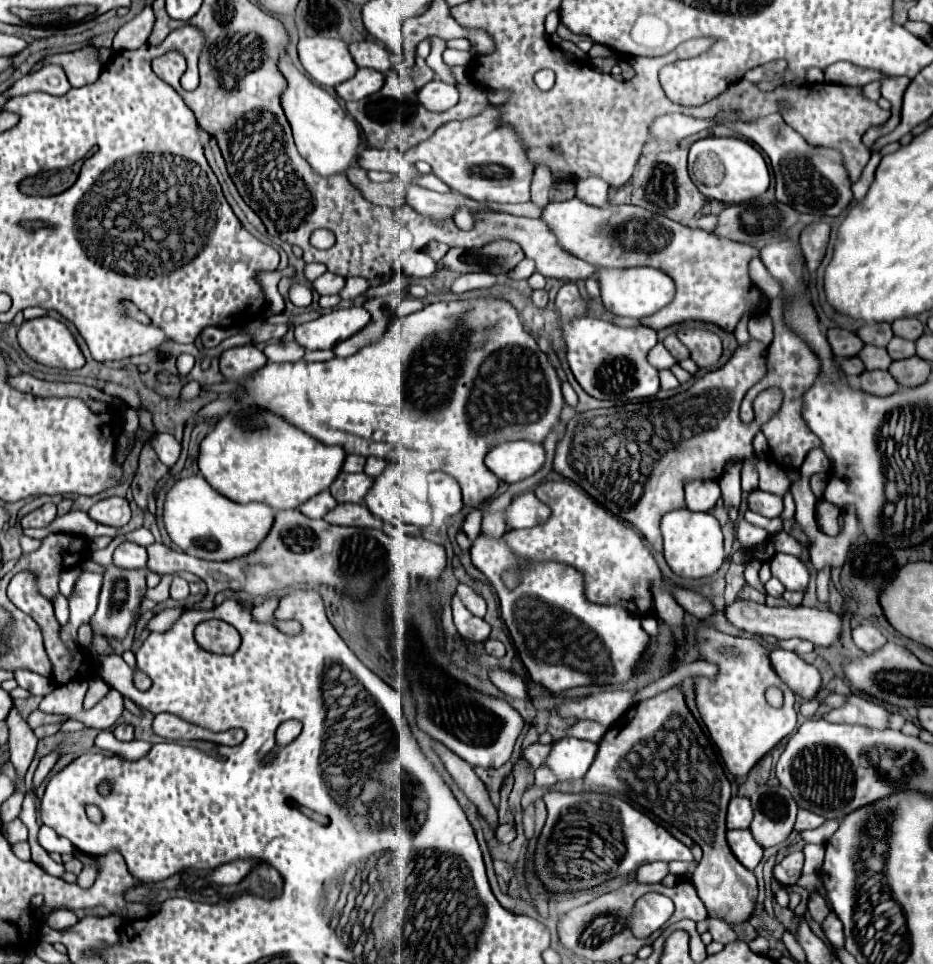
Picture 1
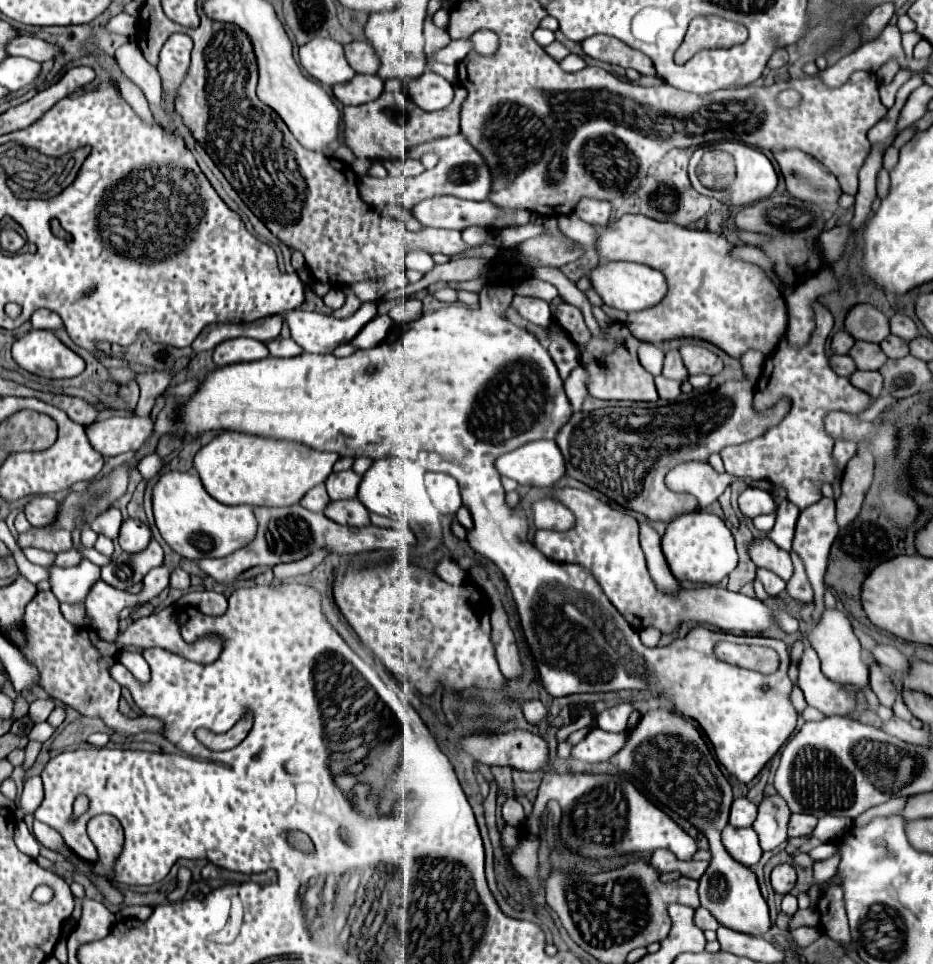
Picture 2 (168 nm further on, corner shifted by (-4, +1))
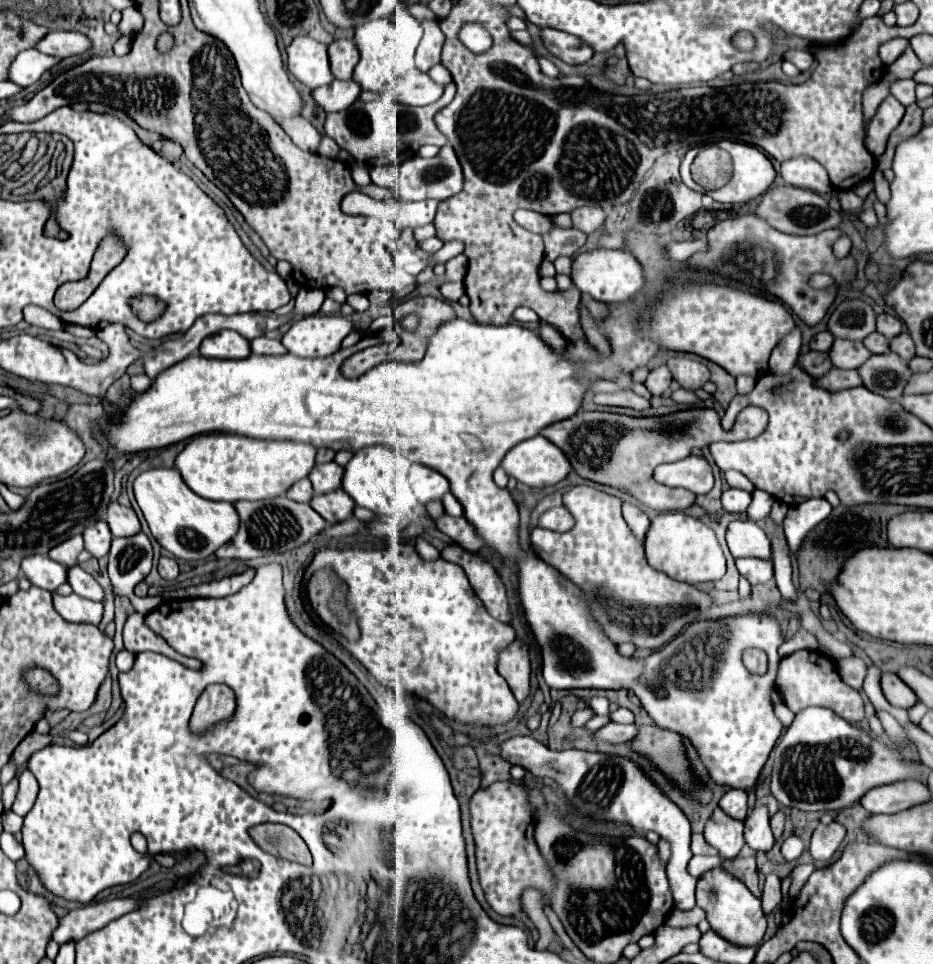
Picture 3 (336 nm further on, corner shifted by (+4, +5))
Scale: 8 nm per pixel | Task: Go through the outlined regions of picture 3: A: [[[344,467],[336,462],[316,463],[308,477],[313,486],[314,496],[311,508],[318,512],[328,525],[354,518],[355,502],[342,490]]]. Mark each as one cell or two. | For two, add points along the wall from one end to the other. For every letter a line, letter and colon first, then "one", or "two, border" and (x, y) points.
A: two, border (341, 488), (335, 488), (332, 491), (314, 495)

